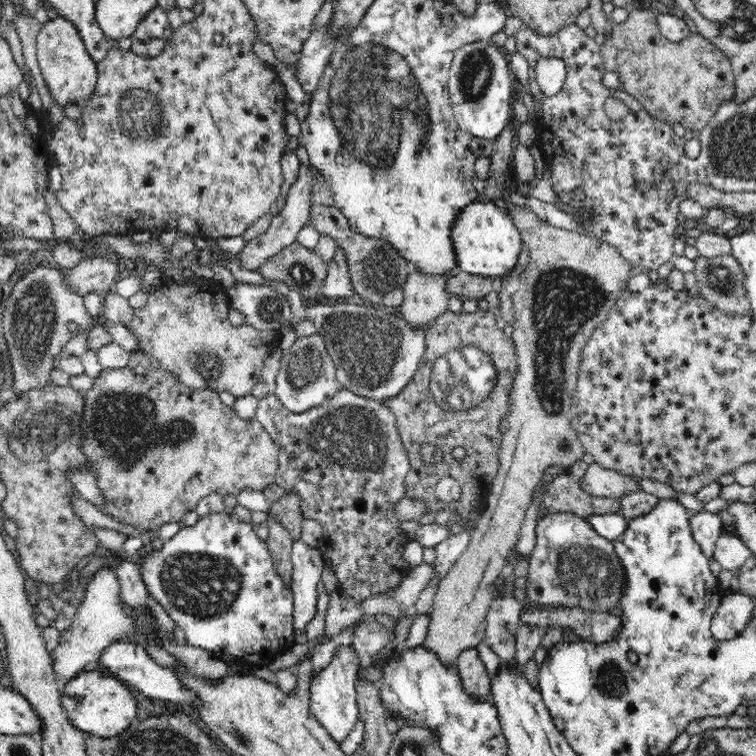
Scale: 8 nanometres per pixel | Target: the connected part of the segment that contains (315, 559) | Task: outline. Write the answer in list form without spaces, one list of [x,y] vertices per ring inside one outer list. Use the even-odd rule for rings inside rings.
[[[301,539],[293,542],[291,550],[293,574],[291,591],[293,594],[294,634],[304,632],[306,625],[316,616],[318,582],[324,572],[326,562],[319,548],[310,548]]]

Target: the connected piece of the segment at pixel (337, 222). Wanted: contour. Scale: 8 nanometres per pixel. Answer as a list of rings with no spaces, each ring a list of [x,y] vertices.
[[[312,206],[310,208],[309,223],[318,233],[332,237],[344,253],[350,272],[350,279],[355,293],[346,298],[338,298],[337,303],[352,303],[357,305],[373,305],[382,309],[393,310],[402,304],[403,286],[408,274],[408,264],[397,254],[397,250],[388,242],[364,237],[362,234],[349,229],[348,221],[344,214],[335,207]]]

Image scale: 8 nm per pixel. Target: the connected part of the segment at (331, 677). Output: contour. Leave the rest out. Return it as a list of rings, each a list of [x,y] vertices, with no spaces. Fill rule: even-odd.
[[[352,644],[340,645],[332,662],[318,675],[312,675],[310,684],[310,709],[316,721],[327,730],[340,746],[359,722],[356,682],[361,669],[360,659]]]

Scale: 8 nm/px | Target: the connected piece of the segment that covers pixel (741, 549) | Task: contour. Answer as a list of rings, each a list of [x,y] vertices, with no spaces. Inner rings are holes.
[[[722,531],[716,541],[713,558],[720,563],[722,569],[736,572],[740,570],[745,560],[752,557],[750,548],[740,540],[738,535]]]

